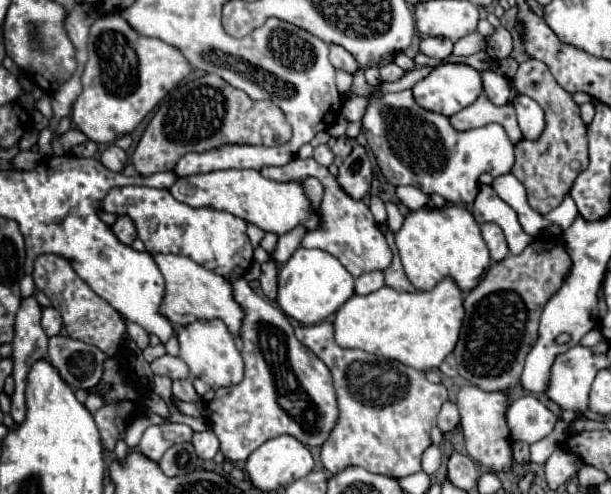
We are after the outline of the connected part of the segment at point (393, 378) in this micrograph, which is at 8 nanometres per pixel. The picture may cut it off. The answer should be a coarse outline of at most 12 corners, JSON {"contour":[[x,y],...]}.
{"contour":[[296,337],[332,373],[340,417],[330,473],[420,471],[448,401],[422,371],[334,341]]}

